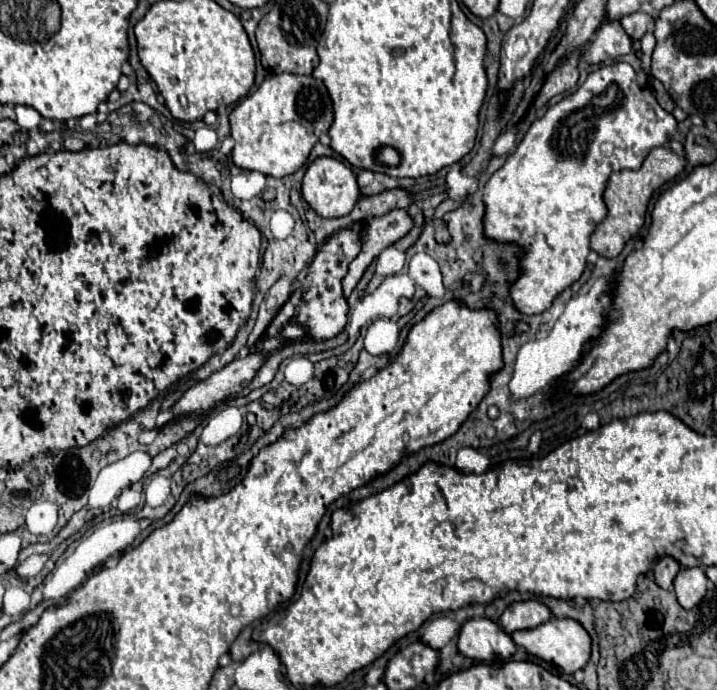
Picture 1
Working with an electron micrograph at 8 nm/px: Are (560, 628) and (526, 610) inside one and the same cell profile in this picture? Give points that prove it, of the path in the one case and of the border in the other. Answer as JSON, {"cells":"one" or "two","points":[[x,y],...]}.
{"cells":"two","points":[[511,636],[515,631],[534,629],[535,627],[541,625],[541,623],[549,621],[549,619],[551,619],[552,616]]}

